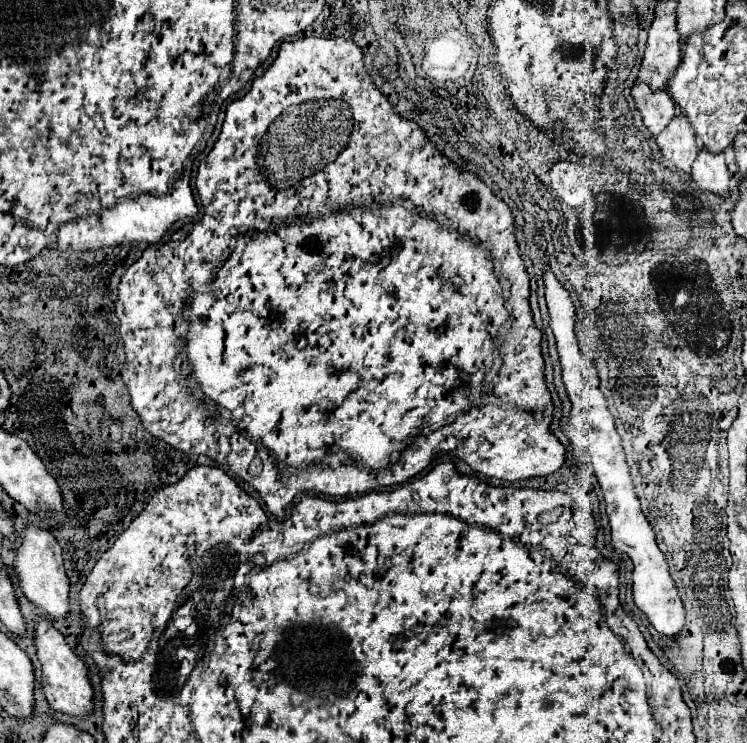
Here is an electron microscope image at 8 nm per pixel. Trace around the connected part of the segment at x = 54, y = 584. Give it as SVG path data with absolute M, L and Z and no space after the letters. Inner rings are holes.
M28 526L24 530L22 546L16 552L16 562L14 570L20 578L20 586L24 590L24 596L44 610L46 616L52 620L64 620L70 614L70 580L64 570L64 560L62 560L62 548L56 542L56 538L48 530L40 530L34 526Z

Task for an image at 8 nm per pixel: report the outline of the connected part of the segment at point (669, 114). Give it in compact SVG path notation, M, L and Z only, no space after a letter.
M638 82L632 88L632 96L636 100L636 106L644 118L646 128L656 136L664 130L664 126L678 114L676 104L672 104L672 96L666 88L660 92L652 90L646 82Z

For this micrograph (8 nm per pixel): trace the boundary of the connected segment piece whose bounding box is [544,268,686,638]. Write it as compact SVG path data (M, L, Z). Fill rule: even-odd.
M550 268L544 270L544 284L546 284L546 302L550 312L550 328L556 338L556 348L562 364L562 380L568 392L568 398L572 402L572 416L570 416L570 428L568 438L574 446L576 454L582 454L592 462L596 476L600 480L604 500L606 500L606 512L612 526L612 546L620 552L626 552L634 564L634 602L638 610L642 610L650 624L664 636L678 636L684 628L684 604L678 596L676 584L672 584L668 564L660 548L654 540L654 530L648 524L646 516L642 514L640 500L634 492L634 484L630 478L630 466L626 464L624 448L620 434L616 432L614 418L606 406L606 398L600 392L600 378L596 364L588 360L576 340L574 334L574 306L568 296L568 292L560 286L556 276Z

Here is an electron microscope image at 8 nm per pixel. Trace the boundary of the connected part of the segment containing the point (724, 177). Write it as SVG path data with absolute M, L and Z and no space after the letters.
M702 148L692 164L692 178L702 190L710 190L718 196L728 196L730 174L724 162L724 154L712 154Z

